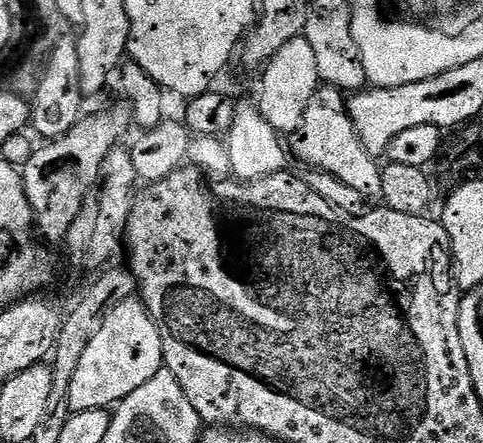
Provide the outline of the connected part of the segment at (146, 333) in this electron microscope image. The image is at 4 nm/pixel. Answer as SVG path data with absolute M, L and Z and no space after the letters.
M141 298L120 301L106 311L102 319L103 324L97 330L96 337L89 342L72 376L69 395L71 412L113 408L163 370L160 329L147 313Z

